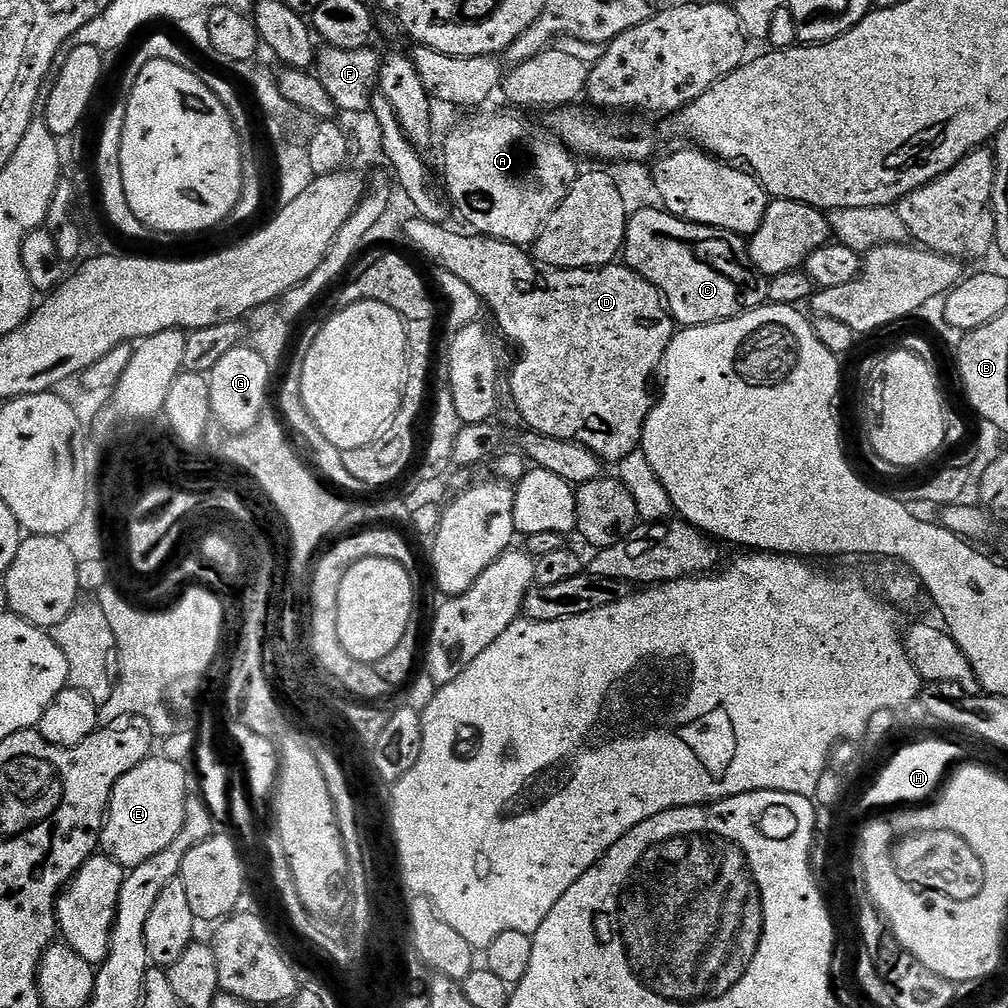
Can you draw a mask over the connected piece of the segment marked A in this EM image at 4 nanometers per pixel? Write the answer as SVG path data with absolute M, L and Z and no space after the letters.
M483 112L469 115L472 117L462 121L444 140L444 184L448 187L448 196L452 199L453 206L460 211L461 218L472 227L469 229L475 230L479 235L492 236L496 240L505 240L521 246L535 245L536 240L540 237L540 231L550 218L550 214L554 214L554 210L558 210L558 206L566 198L570 186L576 181L578 175L577 157L569 152L567 146L561 144L557 137L549 134L543 127L541 127L542 129L535 128L530 121L523 120L522 117L515 116L512 112Z

